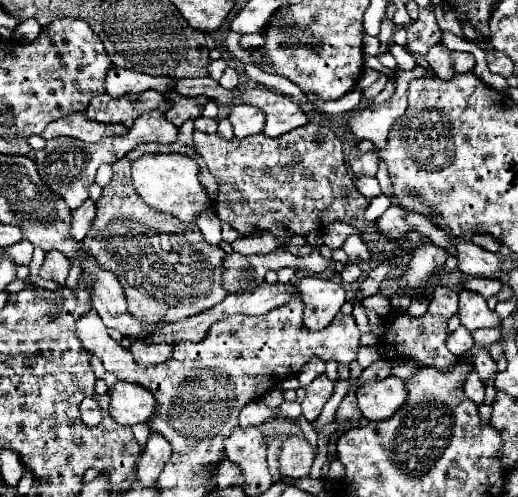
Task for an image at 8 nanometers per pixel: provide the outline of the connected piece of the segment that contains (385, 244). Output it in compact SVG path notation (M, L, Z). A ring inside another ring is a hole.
M308 123L282 137L258 133L248 139L224 139L218 133L208 135L194 131L194 143L218 181L218 219L230 223L232 229L244 237L270 231L278 239L278 247L282 247L292 239L280 237L282 233L306 237L334 221L342 221L362 233L362 241L380 261L392 261L402 253L402 247L394 239L382 235L376 223L366 223L364 211L370 201L356 193L354 179L350 179L344 167L342 143L330 127Z

